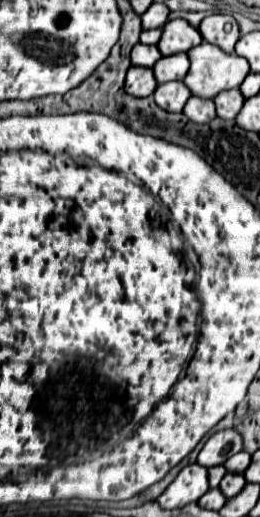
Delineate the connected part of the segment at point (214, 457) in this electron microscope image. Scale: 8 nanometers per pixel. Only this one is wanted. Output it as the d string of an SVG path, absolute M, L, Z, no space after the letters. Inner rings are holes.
M228 428L228 430L220 430L216 434L212 434L208 438L208 442L204 444L202 452L198 454L198 464L210 468L210 466L218 466L224 464L232 454L242 450L242 436Z

